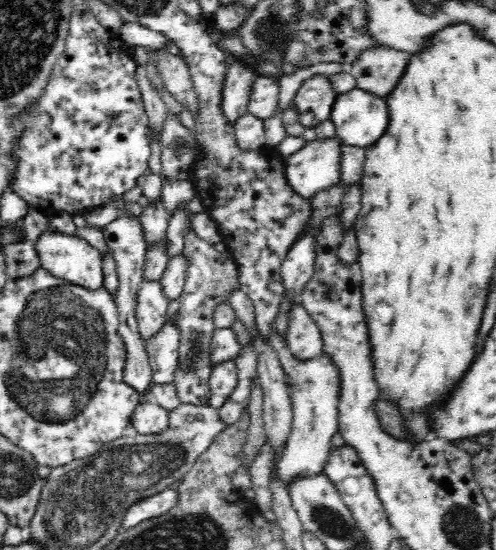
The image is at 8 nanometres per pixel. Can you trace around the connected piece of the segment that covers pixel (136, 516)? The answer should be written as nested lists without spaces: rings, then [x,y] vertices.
[[[176,486],[139,500],[125,512],[122,531],[135,527],[141,522],[159,518],[169,510],[173,510],[177,504],[179,504],[179,491],[176,490]]]

